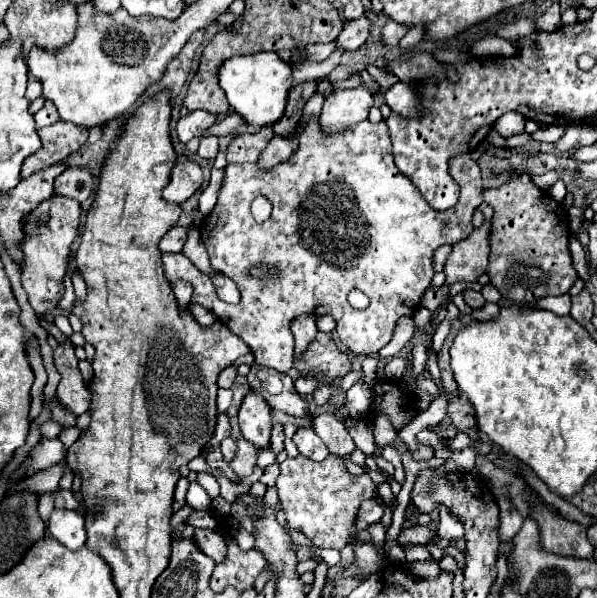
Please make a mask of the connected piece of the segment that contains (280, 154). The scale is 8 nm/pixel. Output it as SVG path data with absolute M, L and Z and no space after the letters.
M301 124L301 128L297 130L295 140L281 140L281 138L273 136L271 142L267 144L267 148L261 152L261 156L259 156L259 160L257 160L259 170L269 170L269 168L273 168L275 164L285 162L285 160L295 152L295 148L297 148L297 138L299 138L301 130L303 130L303 124Z

